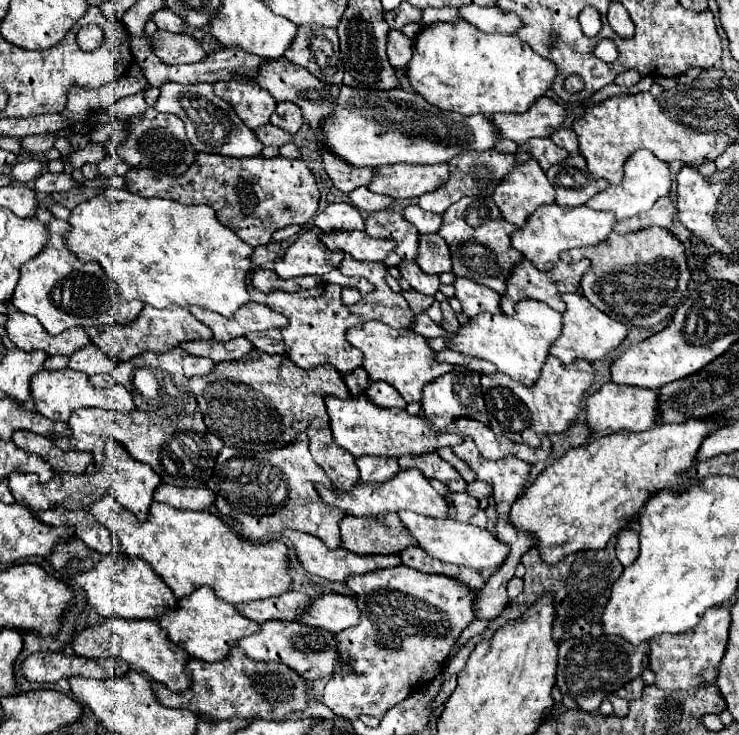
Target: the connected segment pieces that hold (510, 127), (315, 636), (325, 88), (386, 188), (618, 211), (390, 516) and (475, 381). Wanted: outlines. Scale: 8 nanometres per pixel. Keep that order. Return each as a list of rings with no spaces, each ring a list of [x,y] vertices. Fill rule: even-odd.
[[[548,97],[534,101],[524,113],[498,113],[490,121],[500,139],[524,145],[532,137],[550,137],[564,121],[566,109]]]
[[[266,621],[260,625],[260,629],[254,635],[242,637],[236,643],[246,657],[254,659],[254,661],[276,661],[276,663],[284,663],[286,667],[290,667],[294,673],[298,673],[302,679],[322,679],[326,675],[336,673],[336,669],[340,669],[340,661],[336,661],[336,641],[334,635],[324,631],[324,629],[312,629],[312,627],[304,627],[298,621]]]
[[[284,55],[278,59],[266,59],[250,79],[256,81],[260,87],[268,89],[276,101],[296,103],[304,111],[304,119],[312,125],[312,129],[316,129],[316,125],[320,125],[320,117],[328,117],[328,113],[332,113],[332,109],[336,107],[336,95],[340,89],[336,85],[322,83],[306,67],[294,65]]]
[[[388,165],[374,169],[368,189],[392,199],[414,199],[438,189],[446,179],[448,165]]]
[[[638,149],[624,163],[622,183],[620,185],[610,185],[602,193],[588,199],[586,205],[592,207],[592,209],[598,209],[598,211],[614,211],[614,215],[618,219],[628,219],[628,217],[634,217],[634,215],[640,215],[640,213],[648,211],[654,205],[656,199],[668,195],[670,185],[672,185],[672,179],[670,179],[668,165],[664,161],[660,161],[656,155],[648,153],[646,149]]]
[[[380,513],[376,517],[346,515],[340,519],[340,533],[342,547],[364,555],[400,553],[404,547],[416,543],[400,525],[396,513]]]
[[[454,365],[454,369],[450,373],[430,381],[428,385],[424,385],[420,403],[422,403],[422,411],[424,411],[426,421],[434,429],[446,429],[456,417],[476,417],[478,421],[488,423],[484,399],[482,399],[482,393],[480,393],[480,373],[470,371],[462,365]]]

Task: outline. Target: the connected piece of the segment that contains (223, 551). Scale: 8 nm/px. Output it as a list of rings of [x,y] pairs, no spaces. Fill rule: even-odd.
[[[106,493],[88,507],[88,513],[120,539],[122,551],[152,565],[156,575],[172,589],[176,599],[186,597],[194,589],[208,585],[216,597],[238,605],[254,599],[276,597],[290,591],[288,555],[282,541],[250,541],[232,531],[222,517],[208,511],[182,511],[152,501],[148,519],[142,523],[134,513],[124,509],[112,493]]]

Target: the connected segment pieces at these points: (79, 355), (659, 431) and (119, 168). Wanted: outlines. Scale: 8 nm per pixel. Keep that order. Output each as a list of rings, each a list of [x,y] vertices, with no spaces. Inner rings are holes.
[[[88,343],[68,357],[68,367],[72,371],[96,375],[96,373],[110,373],[116,367],[116,363],[110,357],[104,357],[104,353],[96,349],[96,345]]]
[[[722,419],[712,421],[694,421],[682,425],[660,425],[652,427],[644,433],[614,433],[612,437],[604,437],[600,441],[590,443],[588,447],[570,449],[562,459],[556,459],[550,467],[546,467],[536,481],[522,491],[522,495],[514,501],[508,521],[522,529],[528,537],[536,541],[536,549],[540,559],[546,565],[560,563],[566,555],[588,551],[588,549],[604,549],[608,539],[616,535],[622,527],[628,525],[632,517],[640,513],[646,499],[656,491],[666,487],[694,483],[696,479],[684,481],[678,473],[686,471],[694,461],[704,437],[718,429]]]
[[[110,153],[106,155],[106,159],[98,165],[98,173],[100,177],[114,177],[114,175],[126,175],[130,171],[130,165],[124,165],[124,161],[120,161],[118,157],[112,157]]]

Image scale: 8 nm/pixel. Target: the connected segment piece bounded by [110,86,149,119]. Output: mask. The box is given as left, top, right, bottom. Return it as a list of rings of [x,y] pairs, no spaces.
[[[149,86],[134,95],[130,95],[130,97],[124,97],[124,99],[120,99],[120,101],[116,101],[116,103],[110,107],[110,109],[112,109],[112,115],[114,115],[116,119],[128,119],[128,117],[132,117],[132,115],[144,113],[148,108],[144,97],[148,88]]]

